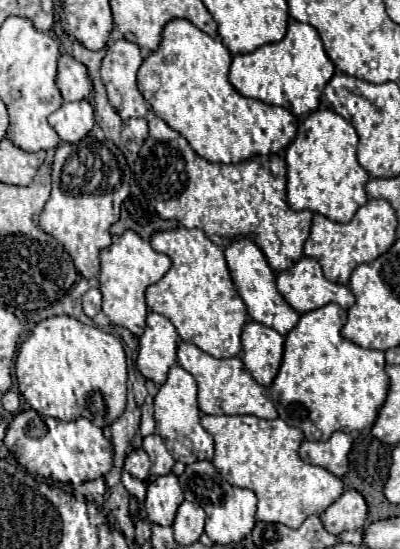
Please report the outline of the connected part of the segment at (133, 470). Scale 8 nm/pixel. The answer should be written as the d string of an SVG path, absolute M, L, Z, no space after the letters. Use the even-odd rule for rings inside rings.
M135 449L127 459L125 459L125 471L129 471L135 479L145 481L149 477L151 461L143 449Z

